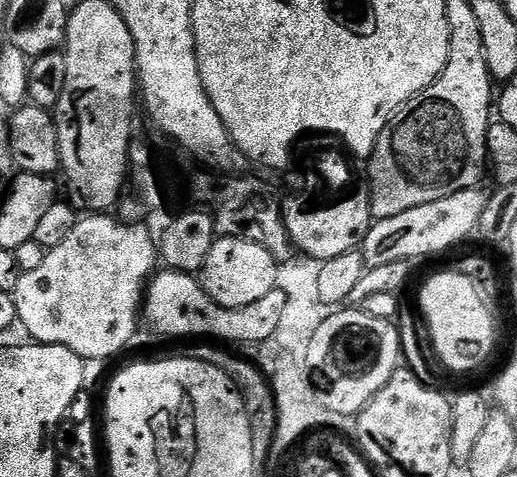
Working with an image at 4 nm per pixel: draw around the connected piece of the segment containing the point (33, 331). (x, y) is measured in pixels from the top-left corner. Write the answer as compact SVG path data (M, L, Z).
M88 214L77 219L74 230L59 246L47 249L38 270L20 273L15 290L16 319L37 344L66 346L86 362L116 356L136 336L136 316L141 315L149 280L158 268L158 244L144 224L125 224L108 214Z

